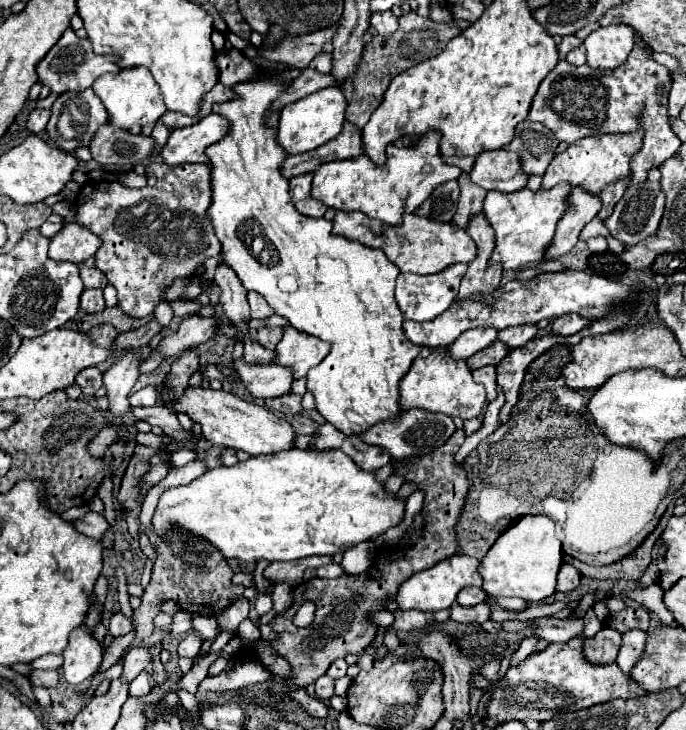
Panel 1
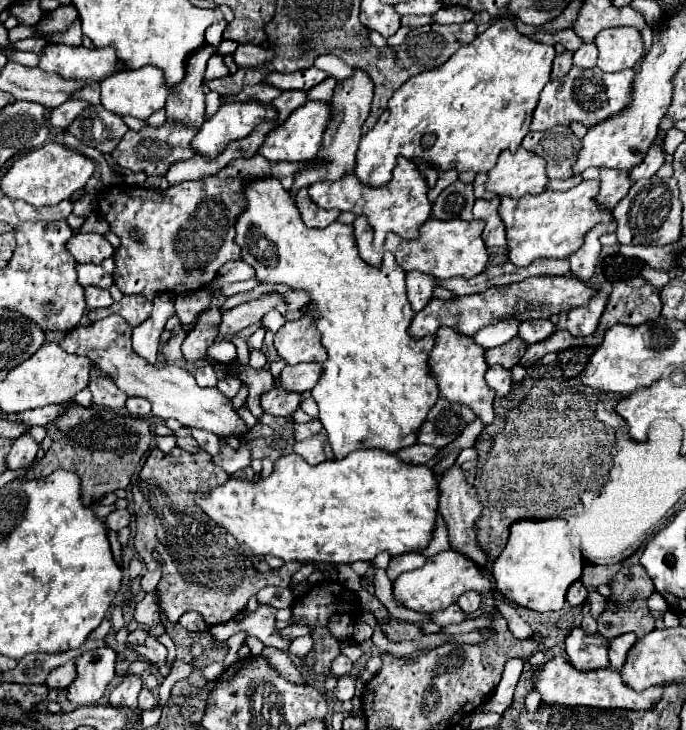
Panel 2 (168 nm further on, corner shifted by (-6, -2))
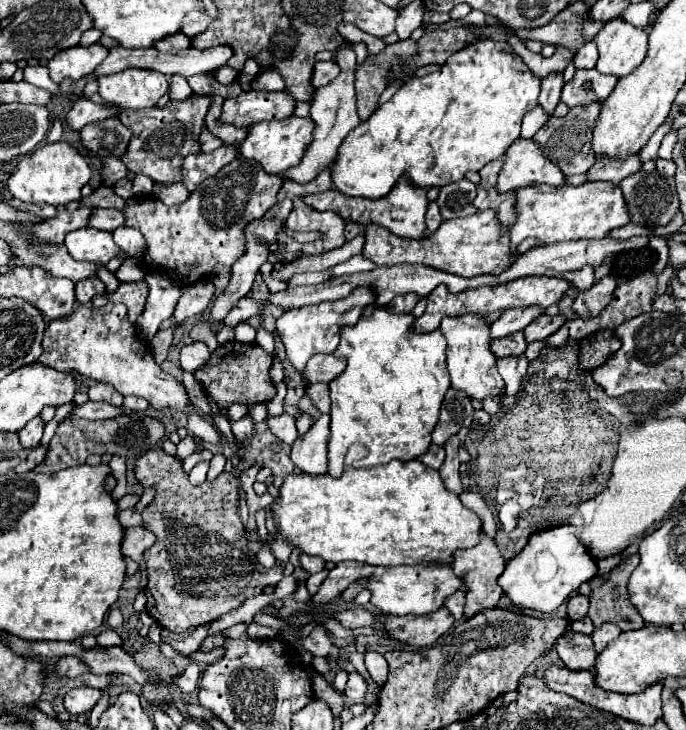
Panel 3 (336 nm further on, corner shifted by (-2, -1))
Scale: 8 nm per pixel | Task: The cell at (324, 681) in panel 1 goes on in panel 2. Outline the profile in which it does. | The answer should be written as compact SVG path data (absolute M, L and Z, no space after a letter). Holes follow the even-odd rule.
M345 675L337 681L335 689L331 691L331 695L337 699L337 701L349 701L355 693L355 679L351 675Z

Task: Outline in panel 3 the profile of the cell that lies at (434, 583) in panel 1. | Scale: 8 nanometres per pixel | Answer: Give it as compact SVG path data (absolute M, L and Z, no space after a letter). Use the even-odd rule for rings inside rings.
M397 566L397 568L377 568L367 582L367 590L371 592L371 604L379 608L383 614L429 614L445 602L447 596L457 592L463 586L461 578L453 574L449 566Z

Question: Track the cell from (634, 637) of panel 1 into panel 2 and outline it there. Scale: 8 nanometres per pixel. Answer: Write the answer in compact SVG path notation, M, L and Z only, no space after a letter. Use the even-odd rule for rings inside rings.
M625 633L625 635L619 635L619 637L611 639L609 659L611 659L611 667L613 667L613 669L621 669L621 667L625 665L627 653L629 653L629 649L633 647L635 641L637 641L637 635L633 635L633 633Z

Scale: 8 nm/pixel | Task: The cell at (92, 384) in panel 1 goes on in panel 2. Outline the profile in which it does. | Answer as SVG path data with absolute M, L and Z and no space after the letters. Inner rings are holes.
M107 375L93 377L89 383L89 389L93 393L93 403L111 409L123 408L126 404L127 395L115 387L115 383Z

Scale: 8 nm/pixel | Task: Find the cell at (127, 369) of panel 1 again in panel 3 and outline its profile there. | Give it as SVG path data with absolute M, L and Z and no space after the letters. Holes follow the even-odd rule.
M145 274L145 280L149 284L149 296L145 310L137 320L137 326L143 338L151 340L159 330L161 322L173 316L181 290L171 278L165 278L165 274Z

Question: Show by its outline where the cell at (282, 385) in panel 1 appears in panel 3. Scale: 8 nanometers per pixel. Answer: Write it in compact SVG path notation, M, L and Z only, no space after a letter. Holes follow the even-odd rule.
M315 354L309 358L305 368L305 378L309 384L313 382L331 382L345 370L345 360L335 354Z

